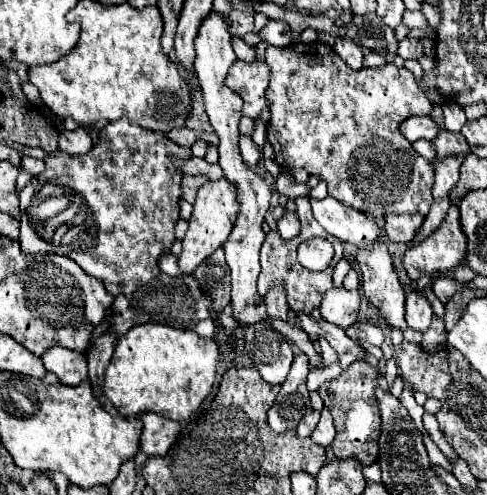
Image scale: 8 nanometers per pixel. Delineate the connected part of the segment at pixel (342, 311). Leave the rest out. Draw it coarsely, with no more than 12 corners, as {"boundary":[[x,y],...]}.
{"boundary":[[327,290],[321,318],[349,328],[357,322],[359,290]]}

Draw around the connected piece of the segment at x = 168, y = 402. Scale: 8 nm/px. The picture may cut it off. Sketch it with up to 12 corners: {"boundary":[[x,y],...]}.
{"boundary":[[139,324],[105,394],[121,416],[185,422],[215,384],[219,346]]}

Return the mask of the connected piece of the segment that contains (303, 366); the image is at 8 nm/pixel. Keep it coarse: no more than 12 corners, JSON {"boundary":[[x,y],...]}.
{"boundary":[[295,356],[267,422],[283,434],[309,412],[309,362]]}

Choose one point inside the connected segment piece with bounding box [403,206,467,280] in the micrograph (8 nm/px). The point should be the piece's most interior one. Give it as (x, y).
(447, 248)

